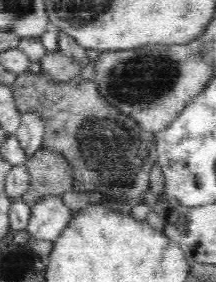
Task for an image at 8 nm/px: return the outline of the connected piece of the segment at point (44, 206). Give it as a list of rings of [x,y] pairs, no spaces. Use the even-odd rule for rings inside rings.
[[[45,196],[31,206],[31,215],[26,227],[29,236],[37,240],[55,242],[62,235],[74,216],[61,196]]]

